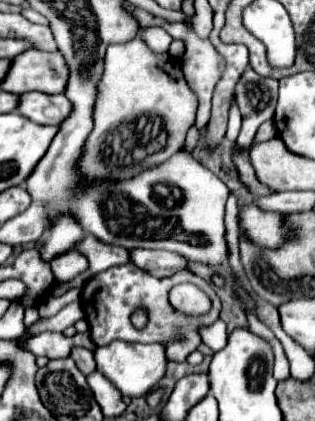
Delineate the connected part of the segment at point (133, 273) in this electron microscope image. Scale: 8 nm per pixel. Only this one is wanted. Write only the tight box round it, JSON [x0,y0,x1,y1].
[82,264,222,362]

